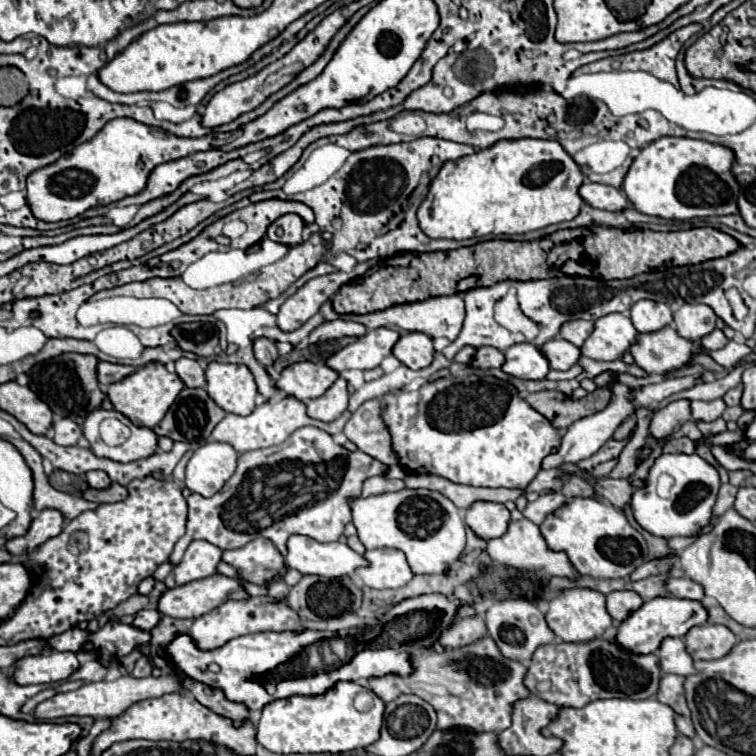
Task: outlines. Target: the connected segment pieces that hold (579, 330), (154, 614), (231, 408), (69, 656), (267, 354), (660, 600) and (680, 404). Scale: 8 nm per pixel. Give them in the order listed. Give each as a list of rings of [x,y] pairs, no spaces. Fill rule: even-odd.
[[[567,320],[567,324],[563,324],[563,328],[559,330],[559,336],[575,346],[581,346],[585,342],[585,338],[593,332],[593,322],[587,320]]]
[[[139,610],[133,618],[133,626],[139,630],[151,630],[159,624],[159,612],[157,610]]]
[[[209,362],[205,370],[207,394],[231,414],[247,416],[255,408],[257,384],[253,374],[243,364],[221,364]]]
[[[45,652],[39,656],[25,656],[15,662],[13,682],[27,684],[49,684],[69,678],[79,668],[79,660],[73,652]]]
[[[257,338],[257,340],[253,342],[253,352],[255,352],[257,362],[263,364],[265,368],[269,368],[269,366],[275,362],[275,358],[279,356],[275,342],[269,340],[269,338]]]
[[[657,596],[653,600],[643,602],[639,610],[635,610],[625,622],[621,622],[617,632],[619,646],[635,652],[635,654],[651,654],[659,648],[661,640],[667,636],[685,636],[693,626],[707,622],[707,608],[699,600],[673,598],[673,596]]]
[[[675,400],[655,412],[649,426],[649,434],[653,434],[655,438],[665,438],[677,432],[687,420],[691,420],[691,400]]]

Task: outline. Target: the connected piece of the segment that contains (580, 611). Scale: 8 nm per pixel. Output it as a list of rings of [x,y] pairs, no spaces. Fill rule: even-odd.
[[[569,588],[559,592],[545,614],[545,620],[549,628],[555,632],[557,638],[565,642],[587,642],[597,636],[603,636],[603,632],[613,624],[609,612],[605,610],[605,596],[591,588]]]

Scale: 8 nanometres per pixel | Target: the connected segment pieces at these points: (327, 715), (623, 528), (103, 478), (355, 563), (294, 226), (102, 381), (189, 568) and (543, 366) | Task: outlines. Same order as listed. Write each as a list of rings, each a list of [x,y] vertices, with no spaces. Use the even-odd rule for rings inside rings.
[[[339,682],[335,684],[335,688],[331,688],[331,692],[323,692],[323,696],[289,696],[267,704],[257,724],[257,742],[275,754],[351,752],[357,748],[365,748],[379,738],[383,708],[383,700],[365,686],[359,686],[355,682]],[[359,692],[369,692],[373,696],[371,710],[359,712],[353,706],[353,700]]]
[[[571,498],[563,508],[551,512],[539,528],[551,550],[565,552],[579,574],[593,578],[625,578],[649,558],[643,536],[627,522],[625,514],[595,498]]]
[[[91,470],[91,472],[87,472],[87,474],[85,474],[85,480],[87,480],[87,484],[89,484],[91,488],[107,488],[107,486],[111,484],[109,476],[107,476],[105,472],[101,472],[101,470]]]
[[[289,536],[287,540],[287,556],[285,556],[289,568],[297,568],[301,574],[317,574],[325,578],[341,578],[341,576],[353,576],[355,568],[367,566],[367,560],[353,552],[343,542],[317,542],[309,536]]]
[[[283,214],[269,226],[267,238],[281,242],[285,246],[297,246],[303,242],[303,238],[301,238],[303,226],[305,226],[305,222],[297,214]]]
[[[99,362],[97,364],[97,380],[101,390],[105,390],[109,384],[123,380],[125,376],[129,376],[135,368],[133,366],[125,366],[125,364],[111,364],[111,362]]]
[[[193,540],[183,554],[183,560],[173,568],[175,582],[187,584],[199,578],[207,578],[217,572],[217,564],[221,560],[221,548],[207,540]]]
[[[513,344],[505,352],[505,362],[501,370],[521,380],[543,380],[549,372],[549,362],[541,350],[533,344]]]

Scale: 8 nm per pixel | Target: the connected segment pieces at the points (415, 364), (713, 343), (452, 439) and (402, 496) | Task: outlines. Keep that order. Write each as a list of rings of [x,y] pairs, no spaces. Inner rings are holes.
[[[407,332],[403,336],[399,336],[395,348],[393,348],[393,356],[413,368],[413,370],[419,370],[419,368],[425,368],[433,362],[433,342],[427,334],[421,334],[421,332]]]
[[[715,328],[713,332],[709,332],[707,336],[703,336],[703,340],[699,340],[701,342],[701,346],[705,348],[705,350],[719,350],[719,348],[723,348],[729,340],[727,340],[727,336],[719,330],[719,328]]]
[[[467,376],[467,378],[439,378],[435,382],[429,382],[429,384],[423,384],[417,392],[399,392],[395,394],[395,400],[391,404],[387,404],[385,412],[383,412],[383,420],[393,436],[393,450],[395,454],[399,456],[401,460],[401,466],[407,474],[423,474],[423,472],[429,472],[429,474],[437,474],[437,476],[443,476],[455,484],[467,484],[467,486],[483,486],[483,488],[523,488],[527,486],[535,474],[541,470],[541,460],[559,446],[559,436],[557,436],[557,430],[537,412],[533,410],[523,398],[519,398],[517,390],[509,384],[509,382],[501,382],[493,376]]]
[[[403,488],[399,492],[383,492],[379,496],[359,496],[351,500],[353,524],[357,528],[357,536],[367,550],[373,548],[399,548],[405,552],[409,568],[413,574],[445,574],[445,570],[457,562],[459,554],[465,548],[465,522],[459,516],[459,508],[439,492],[431,492],[425,488]]]

